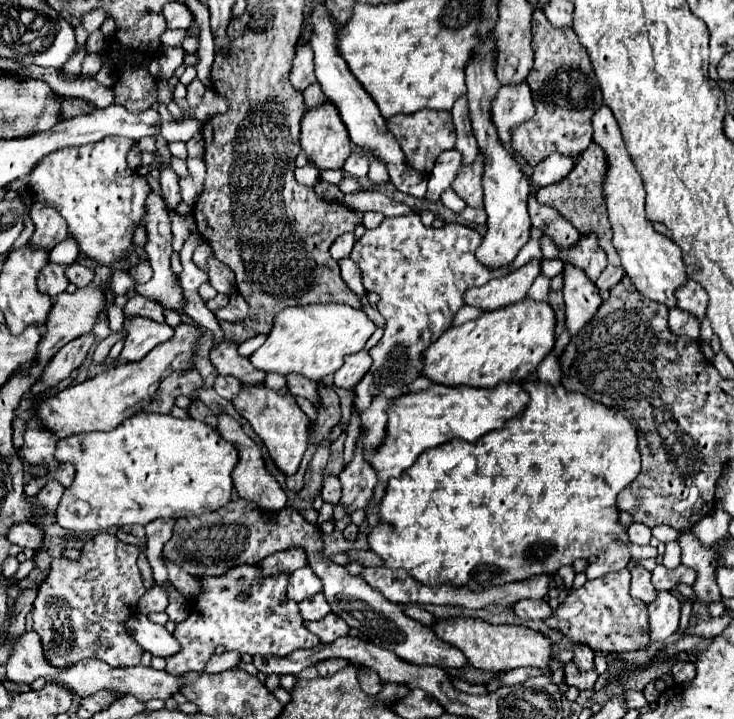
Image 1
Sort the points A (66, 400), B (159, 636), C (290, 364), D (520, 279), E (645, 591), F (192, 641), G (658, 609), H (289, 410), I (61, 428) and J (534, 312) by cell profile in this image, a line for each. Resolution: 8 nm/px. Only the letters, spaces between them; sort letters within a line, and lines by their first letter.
A I
B
C
D
E
F
G
H
J

